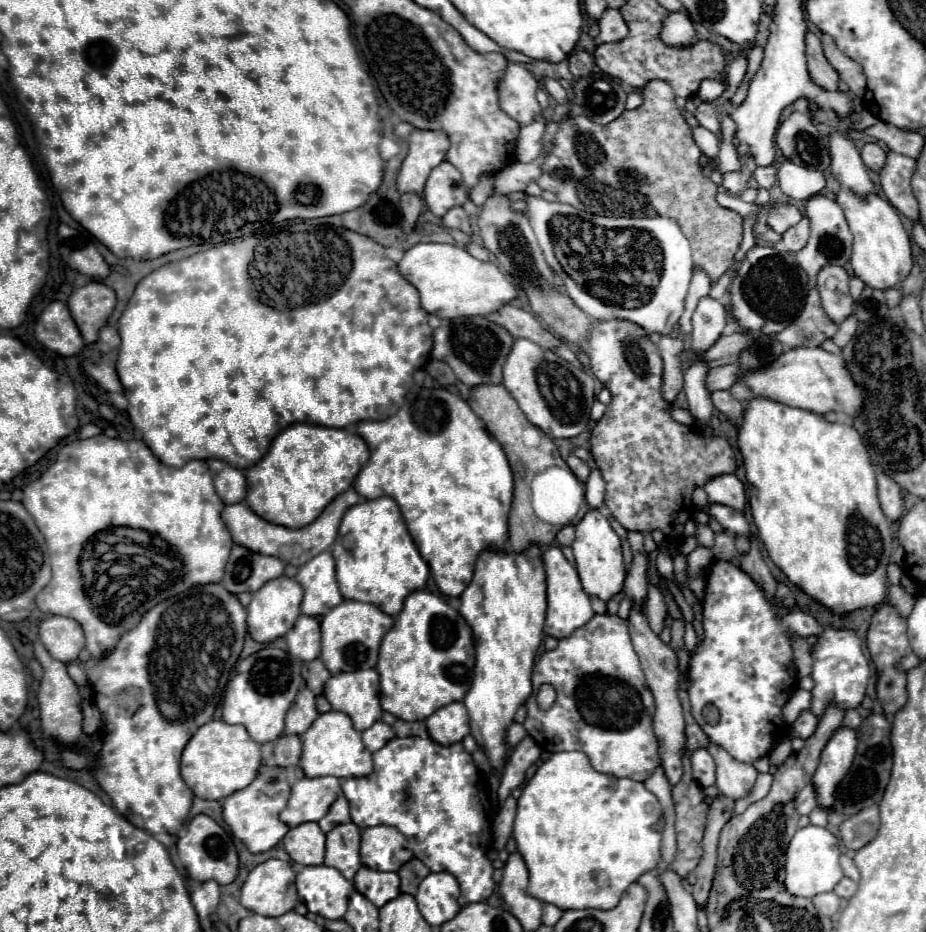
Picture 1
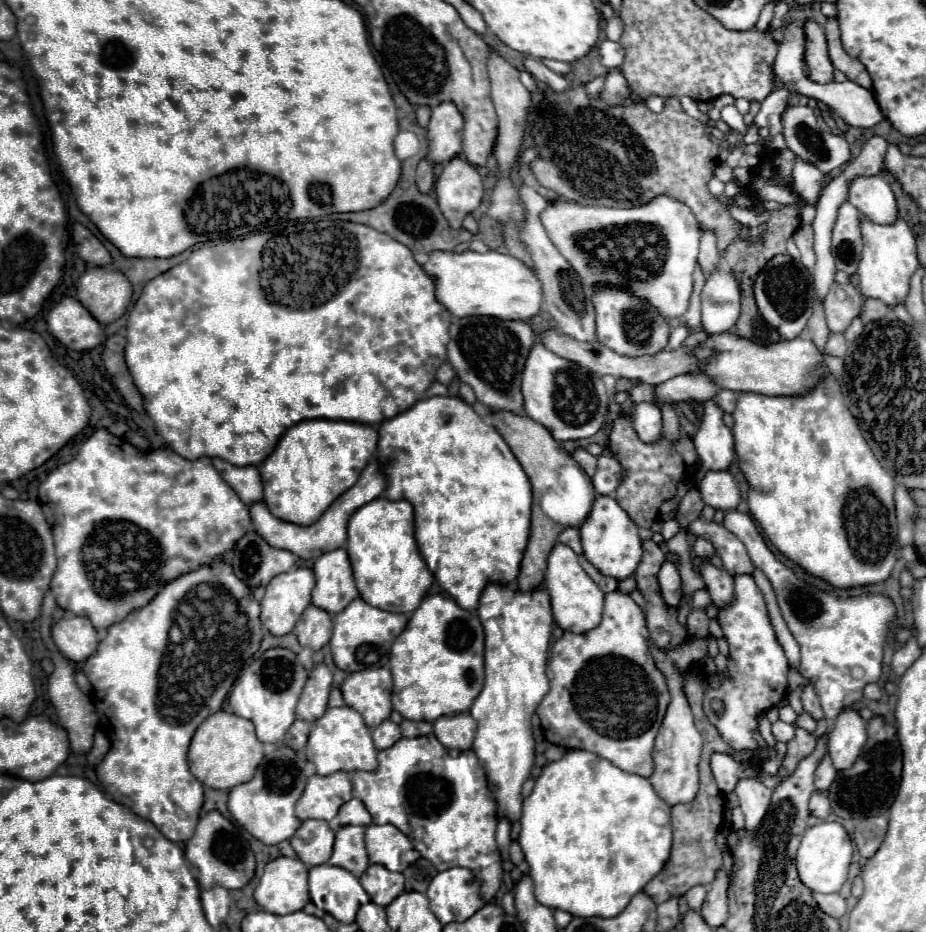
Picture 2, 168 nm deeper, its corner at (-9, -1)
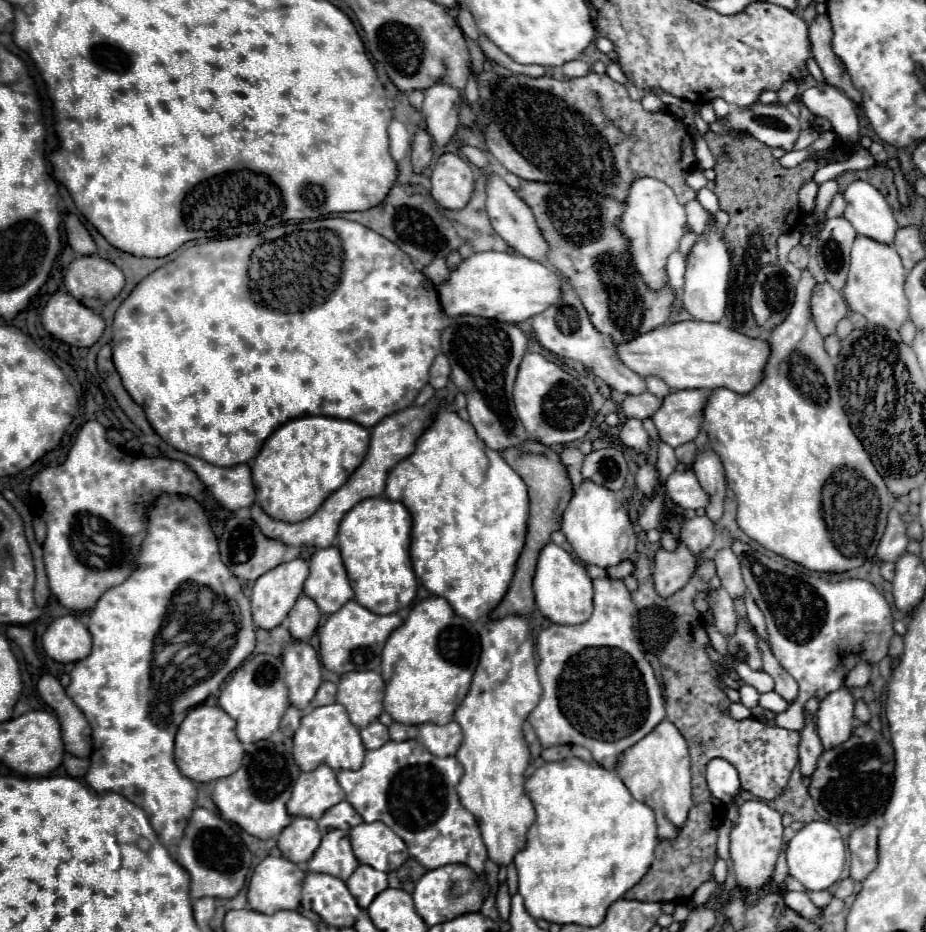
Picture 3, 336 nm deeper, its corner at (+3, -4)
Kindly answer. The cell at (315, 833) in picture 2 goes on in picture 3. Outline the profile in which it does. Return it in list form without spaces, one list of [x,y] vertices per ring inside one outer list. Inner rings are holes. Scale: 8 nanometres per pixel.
[[[294,817],[278,837],[278,849],[292,863],[306,863],[318,849],[322,835],[318,823],[308,817]]]

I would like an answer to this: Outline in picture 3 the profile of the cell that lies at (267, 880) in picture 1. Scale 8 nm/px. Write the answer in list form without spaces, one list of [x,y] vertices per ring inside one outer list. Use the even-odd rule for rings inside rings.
[[[266,857],[252,873],[248,887],[248,905],[258,913],[276,913],[280,909],[296,909],[302,901],[302,881],[306,871],[284,859]]]

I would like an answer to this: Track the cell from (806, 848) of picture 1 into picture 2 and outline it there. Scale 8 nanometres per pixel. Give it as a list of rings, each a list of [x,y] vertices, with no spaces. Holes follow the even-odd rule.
[[[820,822],[812,828],[808,828],[802,836],[802,844],[796,854],[796,868],[800,874],[800,880],[804,886],[808,886],[812,892],[832,894],[840,892],[842,884],[848,880],[848,866],[852,862],[852,842],[842,824],[838,822]]]

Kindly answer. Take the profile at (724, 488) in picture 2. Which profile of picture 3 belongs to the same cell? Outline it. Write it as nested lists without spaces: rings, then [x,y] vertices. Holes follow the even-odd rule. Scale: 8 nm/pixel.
[[[692,469],[674,471],[666,481],[668,499],[682,509],[702,509],[708,505],[708,495],[700,487]]]

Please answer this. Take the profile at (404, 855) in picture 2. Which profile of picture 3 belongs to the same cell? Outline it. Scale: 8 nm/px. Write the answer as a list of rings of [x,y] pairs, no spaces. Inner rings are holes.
[[[380,821],[360,823],[352,827],[350,843],[356,859],[374,867],[376,871],[395,871],[409,857],[404,841]]]

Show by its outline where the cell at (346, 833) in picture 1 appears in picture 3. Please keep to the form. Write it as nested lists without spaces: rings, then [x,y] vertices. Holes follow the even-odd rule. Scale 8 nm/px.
[[[334,829],[322,837],[320,847],[312,855],[312,859],[306,863],[306,869],[310,873],[328,873],[346,881],[358,865],[360,863],[354,857],[350,847],[348,831]]]

